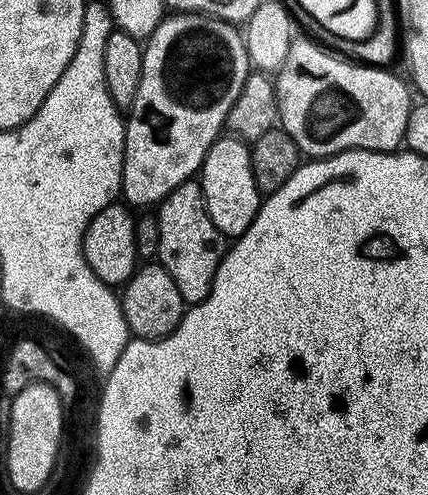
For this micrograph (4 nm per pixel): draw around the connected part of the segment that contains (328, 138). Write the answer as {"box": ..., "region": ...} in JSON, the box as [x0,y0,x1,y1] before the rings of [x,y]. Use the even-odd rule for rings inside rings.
{"box":[275,36,410,160],"region":[[[308,36],[294,37],[287,60],[275,74],[280,129],[285,130],[291,140],[295,140],[302,155],[309,160],[329,158],[344,150],[396,151],[404,143],[407,132],[410,87],[405,87],[389,72],[385,68],[346,60],[322,48]]]}

